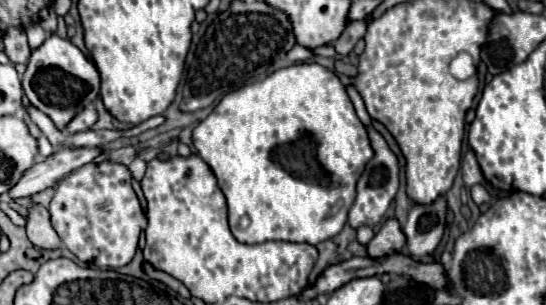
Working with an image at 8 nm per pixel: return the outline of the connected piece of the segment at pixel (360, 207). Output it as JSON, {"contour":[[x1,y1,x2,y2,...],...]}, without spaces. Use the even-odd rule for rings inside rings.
{"contour":[[367,128,369,132,369,140,371,140,371,146,373,146,373,152,375,156,367,162,359,182,357,182,357,198,349,210,349,226,351,228,359,228,359,226,375,226,381,222,383,214,387,212,389,204,393,202,395,194,397,194,397,188,399,188,399,162,397,162,397,156,389,150,387,142,383,140,383,136,373,130,373,128]]}

